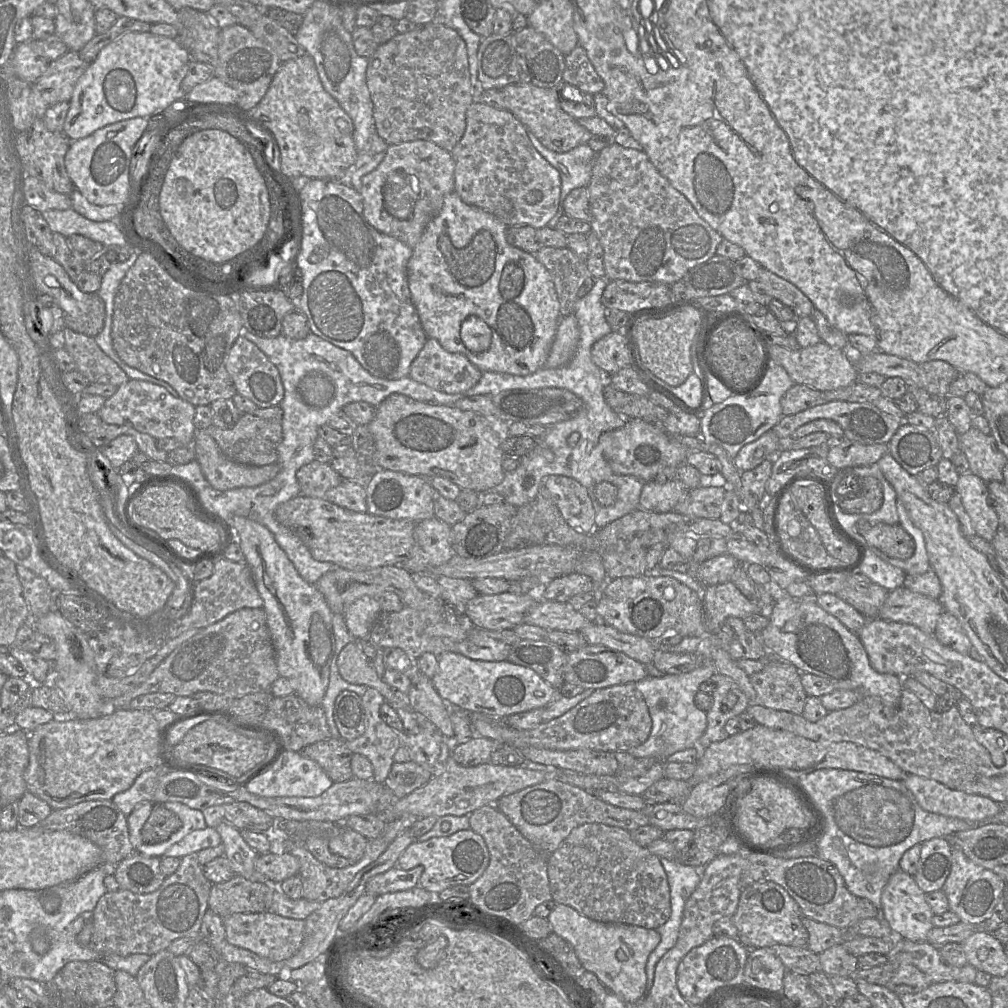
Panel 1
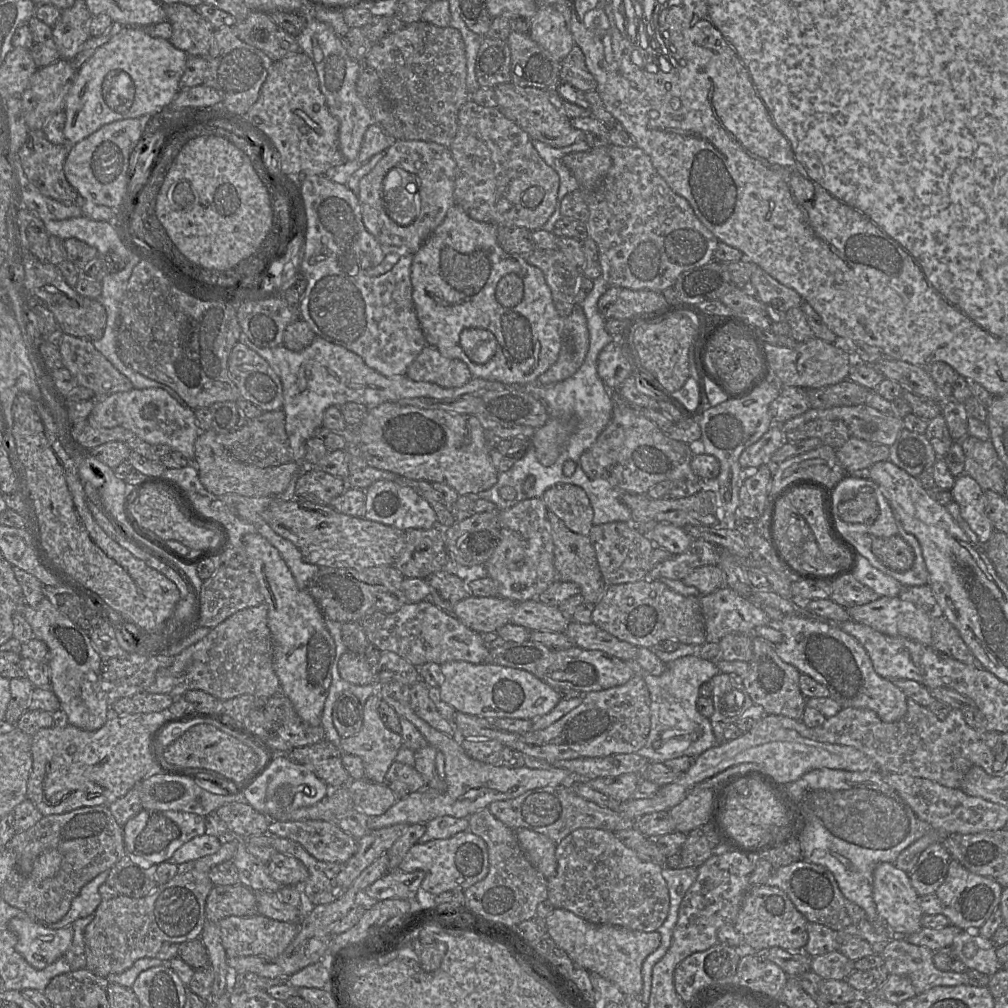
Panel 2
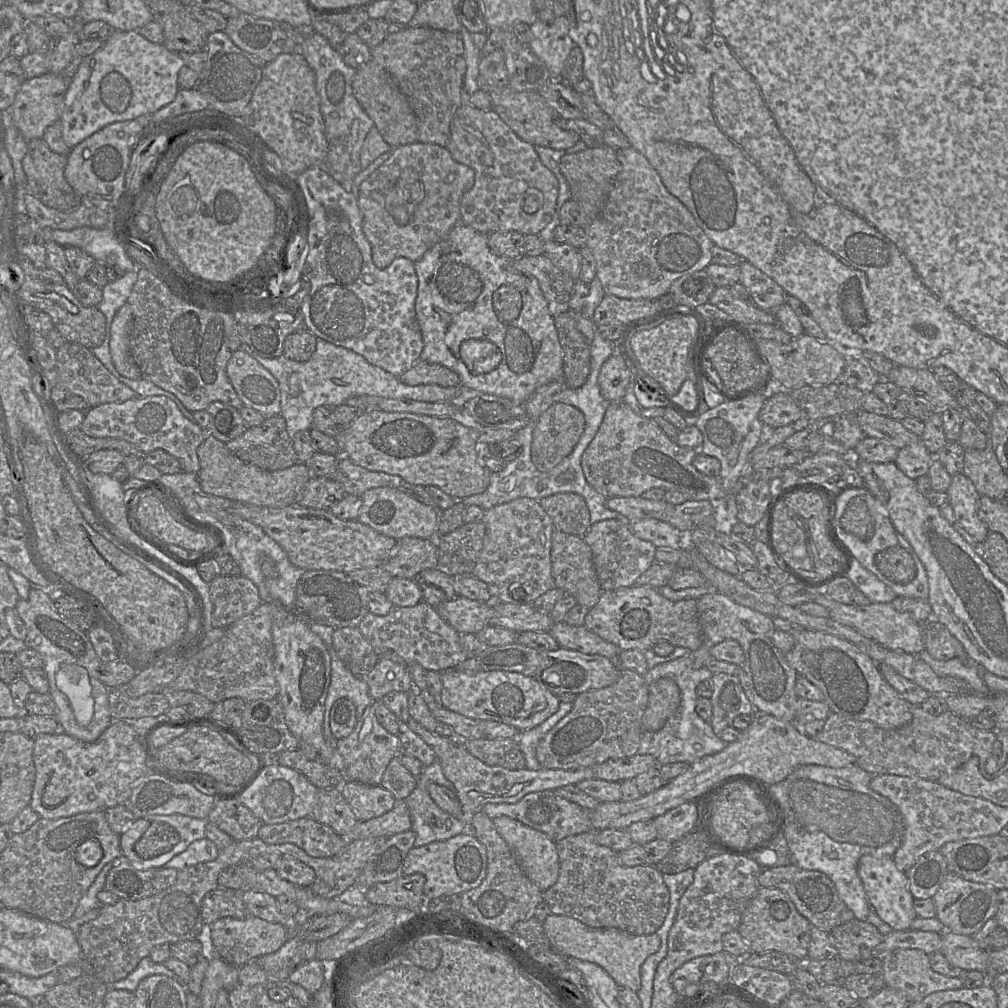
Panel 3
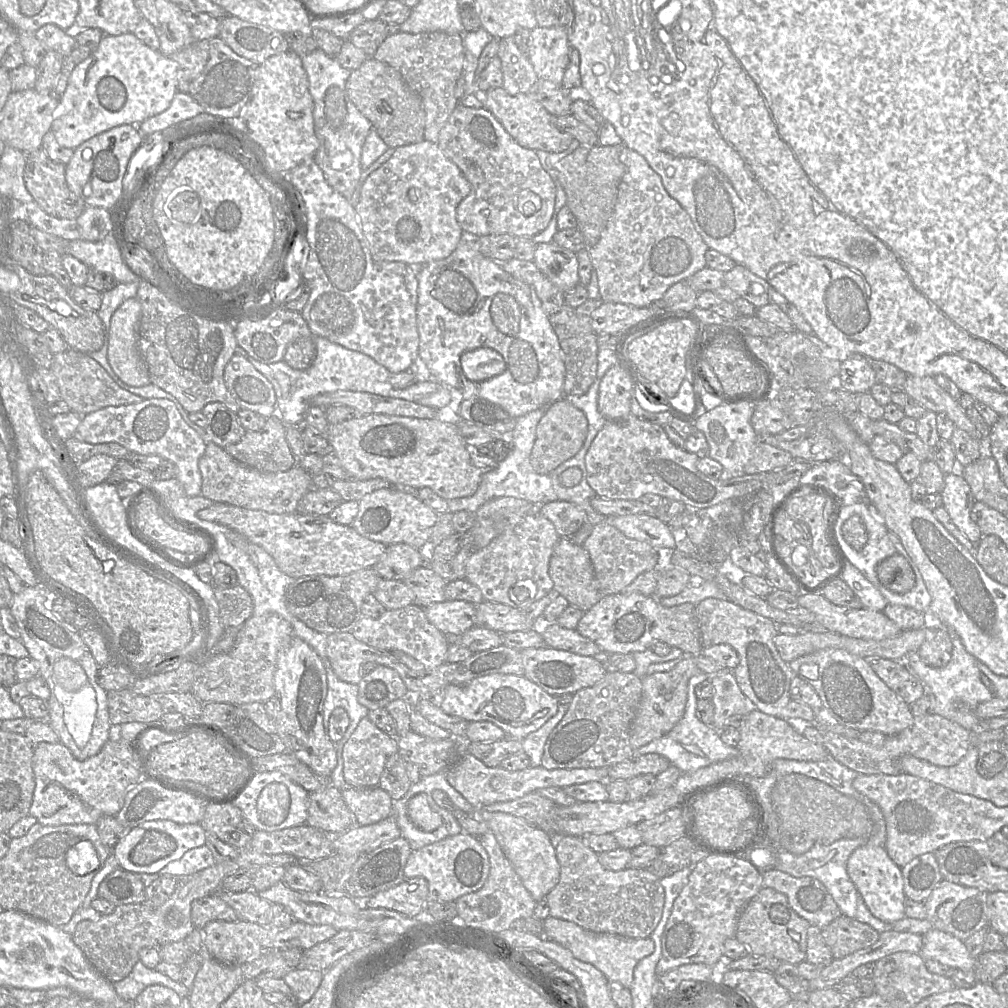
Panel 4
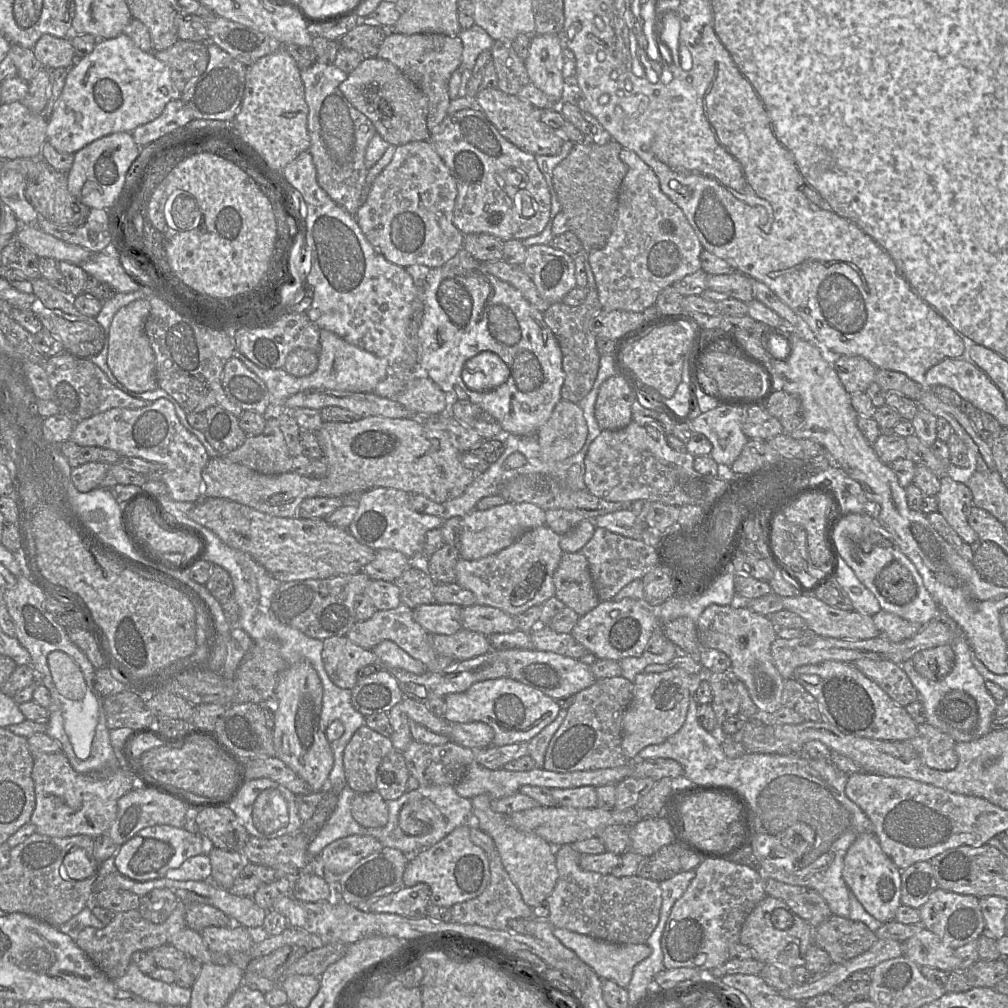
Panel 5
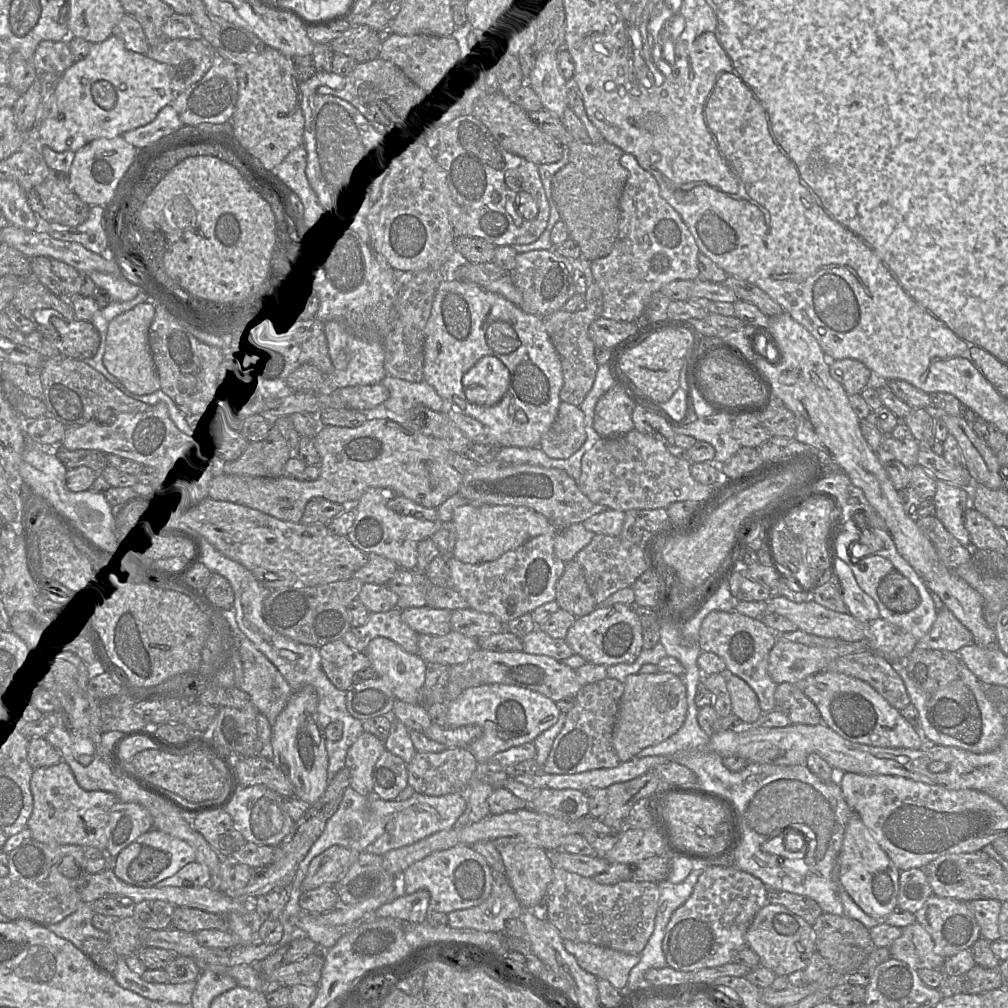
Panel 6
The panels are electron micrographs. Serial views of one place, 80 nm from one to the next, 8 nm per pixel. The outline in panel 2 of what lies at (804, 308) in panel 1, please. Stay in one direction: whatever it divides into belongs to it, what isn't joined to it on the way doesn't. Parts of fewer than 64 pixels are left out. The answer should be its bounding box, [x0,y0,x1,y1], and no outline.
[750,267,803,312]

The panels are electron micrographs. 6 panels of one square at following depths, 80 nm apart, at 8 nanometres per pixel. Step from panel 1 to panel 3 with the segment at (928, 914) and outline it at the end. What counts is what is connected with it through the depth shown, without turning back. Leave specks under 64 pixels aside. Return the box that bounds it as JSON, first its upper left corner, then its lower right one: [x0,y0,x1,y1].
[858,855,917,930]

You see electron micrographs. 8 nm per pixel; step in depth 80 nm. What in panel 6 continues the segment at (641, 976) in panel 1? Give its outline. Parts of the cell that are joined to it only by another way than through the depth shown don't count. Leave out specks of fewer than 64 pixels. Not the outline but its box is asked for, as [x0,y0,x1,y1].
[563,939,640,991]

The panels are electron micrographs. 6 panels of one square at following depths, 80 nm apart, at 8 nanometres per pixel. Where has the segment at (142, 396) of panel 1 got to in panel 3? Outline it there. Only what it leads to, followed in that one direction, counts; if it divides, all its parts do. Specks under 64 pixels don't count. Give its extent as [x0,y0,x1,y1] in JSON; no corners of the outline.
[80,396,207,474]

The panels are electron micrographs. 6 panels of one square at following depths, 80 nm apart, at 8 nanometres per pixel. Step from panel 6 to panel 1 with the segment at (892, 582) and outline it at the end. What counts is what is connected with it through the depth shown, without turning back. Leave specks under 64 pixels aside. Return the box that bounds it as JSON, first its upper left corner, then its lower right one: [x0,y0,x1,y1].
[858,522,915,560]

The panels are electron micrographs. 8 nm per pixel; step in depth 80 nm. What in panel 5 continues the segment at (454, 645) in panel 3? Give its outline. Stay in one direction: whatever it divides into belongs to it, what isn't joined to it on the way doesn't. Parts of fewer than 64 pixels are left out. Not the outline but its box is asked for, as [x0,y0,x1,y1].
[346,604,437,665]

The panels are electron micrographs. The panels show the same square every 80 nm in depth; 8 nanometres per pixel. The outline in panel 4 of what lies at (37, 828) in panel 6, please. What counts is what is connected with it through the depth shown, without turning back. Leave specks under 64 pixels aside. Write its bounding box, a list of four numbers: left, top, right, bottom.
[29,740,142,826]

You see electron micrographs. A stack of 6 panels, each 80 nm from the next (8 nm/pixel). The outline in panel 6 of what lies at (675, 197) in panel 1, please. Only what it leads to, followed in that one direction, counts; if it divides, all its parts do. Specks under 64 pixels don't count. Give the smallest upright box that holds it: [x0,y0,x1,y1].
[590,152,700,322]

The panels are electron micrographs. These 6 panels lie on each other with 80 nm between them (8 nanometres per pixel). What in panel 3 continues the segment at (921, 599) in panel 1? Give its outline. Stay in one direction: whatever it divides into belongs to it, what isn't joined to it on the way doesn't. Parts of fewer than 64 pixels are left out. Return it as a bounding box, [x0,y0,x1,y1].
[813,588,925,655]

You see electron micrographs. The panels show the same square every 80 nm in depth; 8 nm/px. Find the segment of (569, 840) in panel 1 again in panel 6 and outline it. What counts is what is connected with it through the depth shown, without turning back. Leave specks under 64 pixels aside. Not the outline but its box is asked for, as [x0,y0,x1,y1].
[546,868,659,955]

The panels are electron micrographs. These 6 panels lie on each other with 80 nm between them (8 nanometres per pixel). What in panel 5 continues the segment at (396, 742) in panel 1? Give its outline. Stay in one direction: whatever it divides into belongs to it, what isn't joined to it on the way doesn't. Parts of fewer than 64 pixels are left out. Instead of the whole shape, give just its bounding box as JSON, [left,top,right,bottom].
[343,725,393,793]

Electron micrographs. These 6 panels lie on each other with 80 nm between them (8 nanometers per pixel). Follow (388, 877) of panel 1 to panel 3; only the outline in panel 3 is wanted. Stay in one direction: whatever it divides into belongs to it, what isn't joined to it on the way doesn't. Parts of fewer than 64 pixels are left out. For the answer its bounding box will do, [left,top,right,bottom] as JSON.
[366,873,426,916]

